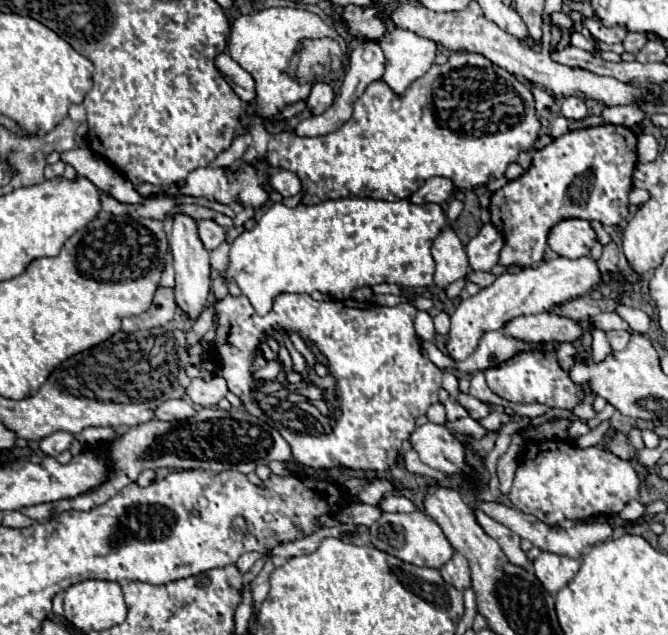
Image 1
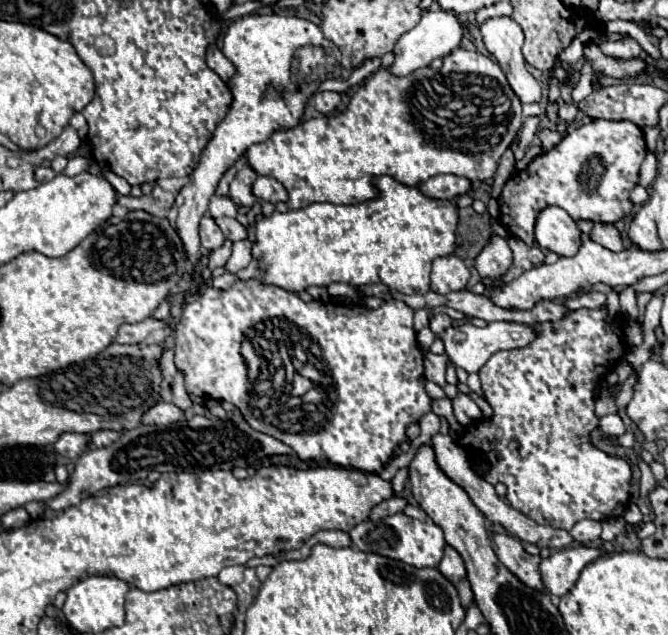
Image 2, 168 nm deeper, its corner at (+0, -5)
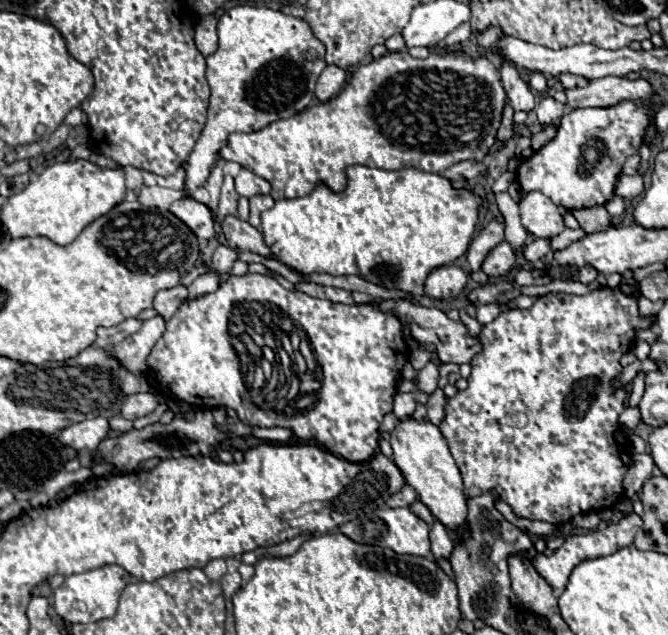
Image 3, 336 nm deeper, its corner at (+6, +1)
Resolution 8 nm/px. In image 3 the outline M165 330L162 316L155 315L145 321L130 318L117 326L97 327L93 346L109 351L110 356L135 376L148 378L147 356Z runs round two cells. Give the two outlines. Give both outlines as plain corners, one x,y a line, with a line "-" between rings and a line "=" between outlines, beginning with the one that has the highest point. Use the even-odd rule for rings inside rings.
155,315
151,319
142,321
140,330
127,336
121,343
112,346
109,354
135,376
148,378
147,356
165,330
165,319
=
130,318
130,320
124,320
121,324
117,324
117,326
97,327
93,346
110,351
112,346
121,343
127,336
140,330
141,325
141,319

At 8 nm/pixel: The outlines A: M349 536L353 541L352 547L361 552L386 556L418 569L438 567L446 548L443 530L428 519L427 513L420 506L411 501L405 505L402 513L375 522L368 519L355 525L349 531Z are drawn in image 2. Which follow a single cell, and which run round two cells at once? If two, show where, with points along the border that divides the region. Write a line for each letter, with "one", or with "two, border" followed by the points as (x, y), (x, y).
A: two, border (401, 513), (420, 520), (427, 519)

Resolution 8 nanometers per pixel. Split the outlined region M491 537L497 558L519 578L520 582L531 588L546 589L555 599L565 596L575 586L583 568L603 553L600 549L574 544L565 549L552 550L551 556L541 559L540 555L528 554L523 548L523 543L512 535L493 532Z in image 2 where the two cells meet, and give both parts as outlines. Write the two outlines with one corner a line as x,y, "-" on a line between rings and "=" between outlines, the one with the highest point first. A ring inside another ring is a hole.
493,532
491,537
497,558
520,582
531,588
544,589
539,572
540,555
528,554
523,543
512,535
=
574,544
571,547
552,550
551,556
541,559
539,572
544,589
553,598
565,596
575,583
587,564
601,556
600,549

